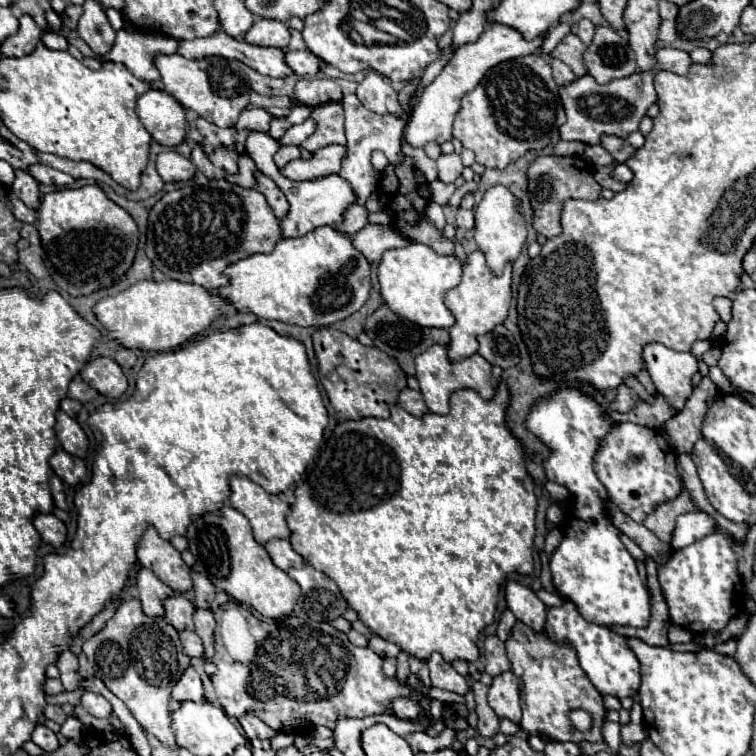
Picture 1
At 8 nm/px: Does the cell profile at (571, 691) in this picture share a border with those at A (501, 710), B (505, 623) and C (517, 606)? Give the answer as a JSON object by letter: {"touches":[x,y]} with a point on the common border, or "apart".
{"A":{"touches":[519,694]},"B":{"touches":[511,631]},"C":{"touches":[529,626]}}

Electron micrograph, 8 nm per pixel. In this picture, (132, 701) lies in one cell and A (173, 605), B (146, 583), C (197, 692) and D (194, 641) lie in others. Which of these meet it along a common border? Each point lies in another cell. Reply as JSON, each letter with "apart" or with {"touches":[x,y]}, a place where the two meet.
{"A":{"touches":[171,624]},"B":{"touches":[143,611]},"C":{"touches":[178,680]},"D":{"touches":[183,647]}}

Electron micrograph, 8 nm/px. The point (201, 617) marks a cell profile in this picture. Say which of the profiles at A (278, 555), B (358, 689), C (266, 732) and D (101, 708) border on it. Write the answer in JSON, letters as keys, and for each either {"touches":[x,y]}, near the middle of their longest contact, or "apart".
{"A":"apart","B":{"touches":[213,634]},"C":"apart","D":"apart"}

